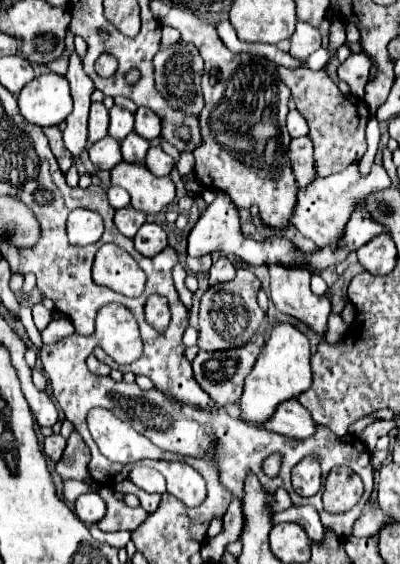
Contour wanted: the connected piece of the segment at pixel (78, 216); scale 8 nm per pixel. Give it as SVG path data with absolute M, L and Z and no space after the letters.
M76 208L68 216L68 238L74 246L86 246L94 244L102 236L102 218L100 214L86 210L86 208Z

